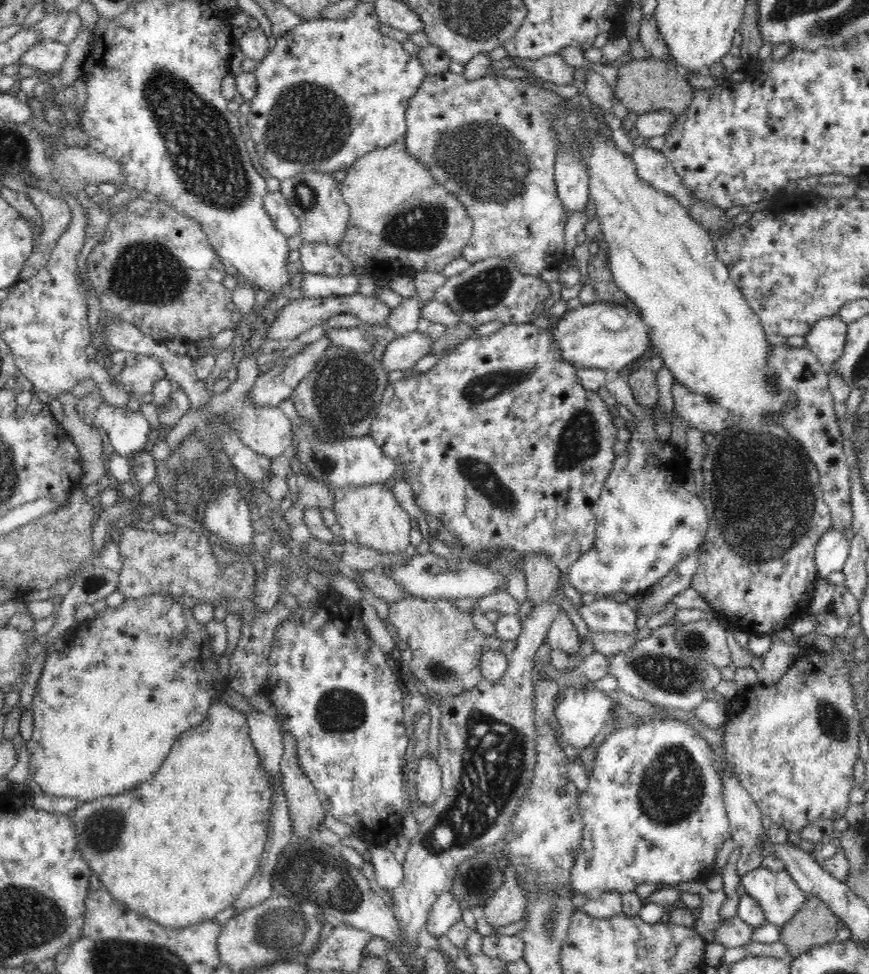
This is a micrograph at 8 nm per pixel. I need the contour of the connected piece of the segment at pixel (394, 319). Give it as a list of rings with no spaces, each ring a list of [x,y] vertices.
[[[414,293],[409,298],[403,298],[403,301],[391,310],[386,325],[388,325],[396,336],[403,337],[418,330],[418,322],[421,316],[421,303],[418,295]]]

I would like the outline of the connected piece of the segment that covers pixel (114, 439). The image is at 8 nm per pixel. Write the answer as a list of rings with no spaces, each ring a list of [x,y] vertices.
[[[104,402],[92,417],[107,438],[112,451],[122,457],[133,457],[136,452],[152,445],[154,430],[150,429],[142,411],[135,412]]]

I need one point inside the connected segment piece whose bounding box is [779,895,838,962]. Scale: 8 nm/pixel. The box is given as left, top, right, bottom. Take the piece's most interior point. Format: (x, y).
(814, 924)

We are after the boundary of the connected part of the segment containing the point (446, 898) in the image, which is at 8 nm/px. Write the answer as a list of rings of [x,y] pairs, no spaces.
[[[447,889],[440,894],[430,908],[425,928],[431,935],[438,938],[438,936],[446,935],[460,920],[462,920],[460,901]]]

